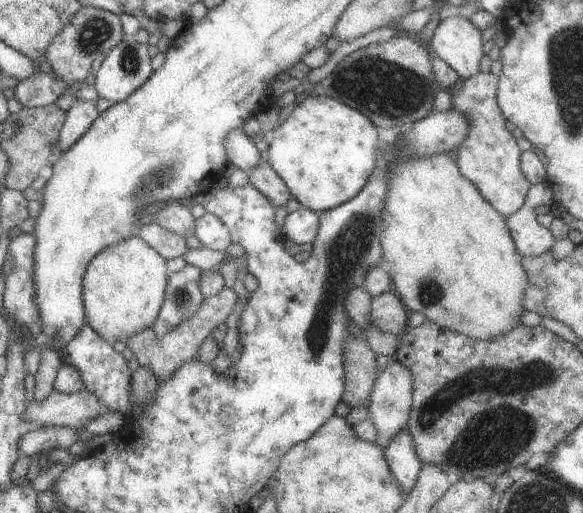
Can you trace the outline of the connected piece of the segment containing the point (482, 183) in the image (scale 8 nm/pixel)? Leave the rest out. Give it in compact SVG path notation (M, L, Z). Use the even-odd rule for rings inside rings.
M480 71L464 81L462 87L449 88L452 108L467 116L470 127L464 143L458 148L457 166L460 173L476 186L480 195L504 219L515 214L525 204L531 185L520 169L521 151L517 139L506 129L505 117L499 110L496 92L499 77Z

